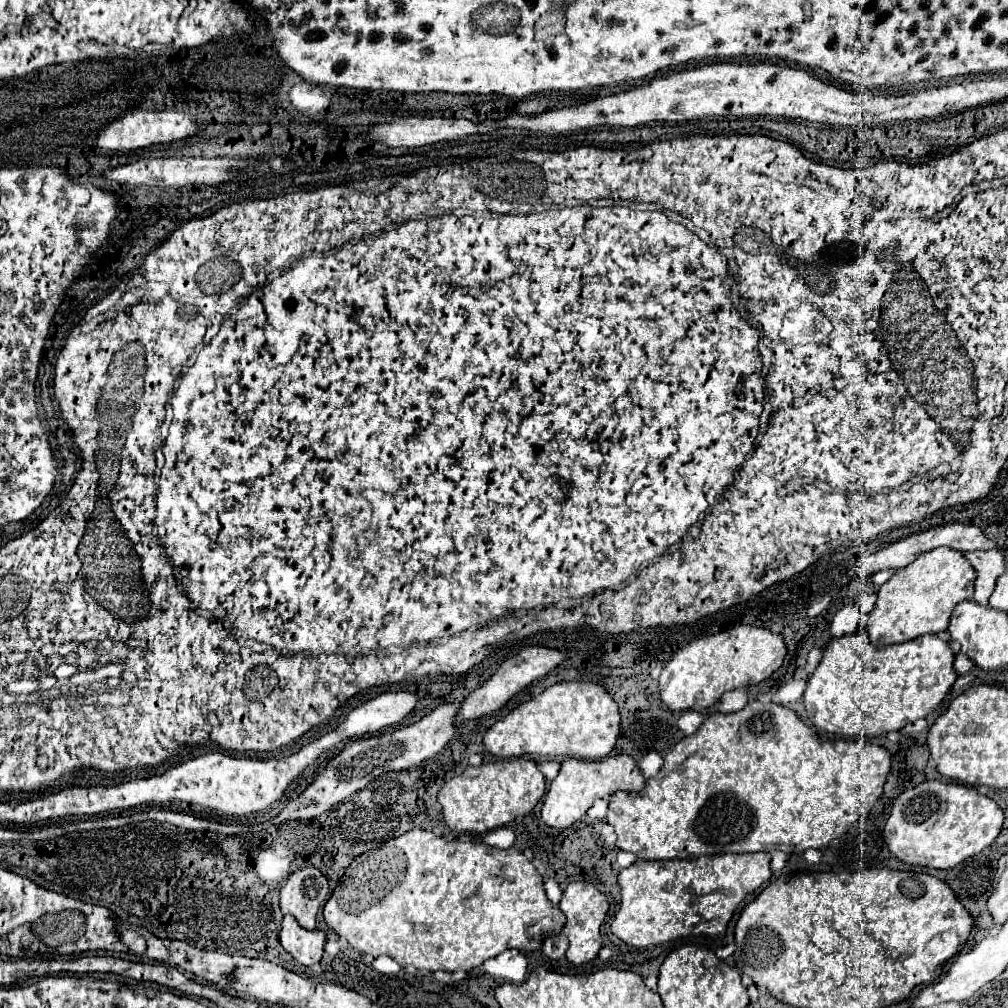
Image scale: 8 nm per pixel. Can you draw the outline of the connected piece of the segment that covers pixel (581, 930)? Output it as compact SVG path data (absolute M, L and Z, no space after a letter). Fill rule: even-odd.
M571 882L565 892L563 898L559 902L561 912L567 916L567 936L569 936L569 950L567 950L567 960L575 966L591 962L601 946L603 946L603 938L601 938L601 924L605 922L607 910L609 910L609 902L605 898L605 894L601 894L593 884L589 882Z

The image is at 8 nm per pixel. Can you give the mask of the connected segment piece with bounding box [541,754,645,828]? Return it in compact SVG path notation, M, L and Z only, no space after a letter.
M619 754L613 758L603 760L579 760L579 758L567 758L561 764L561 770L557 778L551 782L549 792L543 800L543 822L553 828L569 828L577 820L581 820L587 810L593 806L599 798L609 798L617 790L643 790L645 788L645 776L639 770L637 762L629 754Z

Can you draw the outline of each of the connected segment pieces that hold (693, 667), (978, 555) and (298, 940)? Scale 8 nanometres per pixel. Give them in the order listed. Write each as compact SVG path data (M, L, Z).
M735 626L699 638L681 648L663 668L659 676L661 700L675 712L709 708L719 702L727 690L753 686L769 678L783 664L785 654L783 636L757 626Z
M977 550L971 554L965 554L967 560L971 562L971 566L977 572L977 580L975 580L975 596L973 600L981 606L989 604L989 598L995 590L995 582L997 578L1005 572L1005 558L999 550Z
M287 914L283 918L283 928L279 934L279 940L283 948L301 964L313 966L323 956L323 946L327 940L327 934L323 930L305 930L299 926L299 922Z

